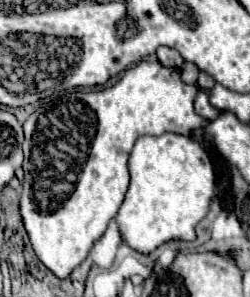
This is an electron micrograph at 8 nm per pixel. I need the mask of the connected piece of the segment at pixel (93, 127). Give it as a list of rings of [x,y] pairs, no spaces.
[[[146,59],[126,69],[124,77],[120,77],[112,87],[100,91],[62,91],[50,99],[44,99],[24,121],[26,175],[22,183],[20,211],[32,247],[50,271],[58,277],[68,277],[72,269],[86,259],[92,243],[104,235],[128,191],[128,157],[140,135],[162,135],[166,131],[188,133],[194,125],[208,125],[208,121],[194,111],[196,93],[198,87],[184,83],[176,67],[164,67],[158,59]]]

